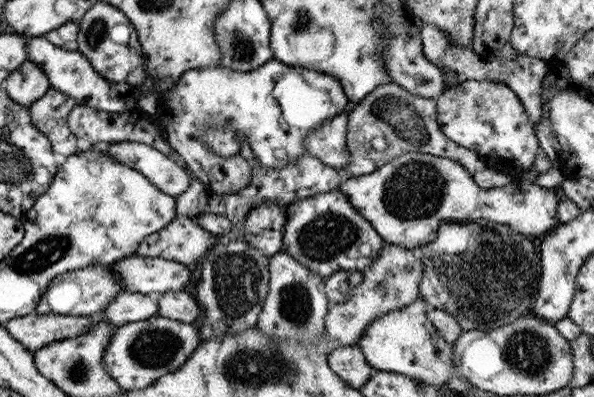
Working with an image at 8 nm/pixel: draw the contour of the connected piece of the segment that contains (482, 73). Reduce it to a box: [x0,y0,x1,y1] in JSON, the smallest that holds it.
[419,24,548,125]

